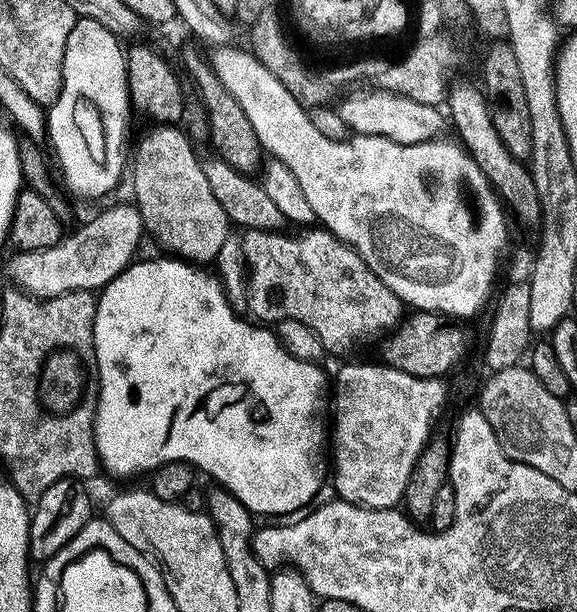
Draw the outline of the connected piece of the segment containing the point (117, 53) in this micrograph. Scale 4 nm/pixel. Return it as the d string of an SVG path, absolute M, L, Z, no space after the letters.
M77 19L74 26L74 34L70 34L70 42L66 42L66 62L64 63L64 85L62 86L62 94L58 98L58 102L53 108L47 109L46 119L48 122L47 139L52 140L52 148L56 151L56 160L60 163L60 172L64 175L63 187L67 189L73 197L81 196L84 200L100 200L103 196L108 196L120 184L120 179L124 176L124 167L126 169L130 164L130 148L128 152L128 131L132 128L132 116L134 117L134 109L132 107L132 97L128 94L128 62L126 59L126 48L121 37L116 36L110 30L106 30L106 26L102 26L102 22L94 22L93 20Z

